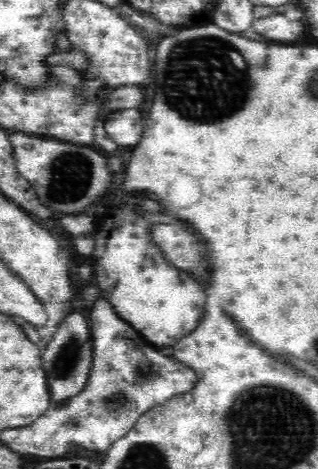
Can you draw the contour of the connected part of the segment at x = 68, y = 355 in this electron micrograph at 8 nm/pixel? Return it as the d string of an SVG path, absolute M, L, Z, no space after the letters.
M70 313L58 325L58 331L54 333L52 341L47 344L44 354L41 356L51 403L57 407L69 404L70 399L78 396L88 383L93 361L89 325L90 323L82 313Z

